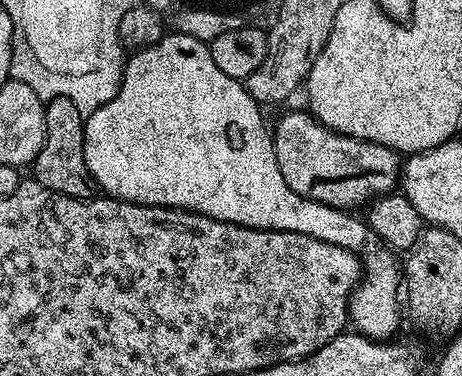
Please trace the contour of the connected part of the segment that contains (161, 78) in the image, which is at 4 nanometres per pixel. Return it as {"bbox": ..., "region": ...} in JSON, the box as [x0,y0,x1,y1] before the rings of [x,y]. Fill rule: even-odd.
{"bbox":[85,33,403,341],"region":[[[178,33],[166,34],[164,39],[160,39],[153,47],[144,47],[141,51],[134,51],[124,60],[123,70],[121,72],[121,88],[117,90],[117,96],[111,101],[107,101],[107,105],[103,105],[99,109],[95,109],[85,120],[85,160],[87,161],[87,169],[89,170],[89,177],[93,180],[94,184],[98,188],[101,187],[106,196],[112,197],[114,199],[123,199],[127,203],[141,203],[145,207],[175,207],[179,211],[194,211],[200,215],[206,215],[212,219],[218,219],[219,221],[227,221],[228,223],[234,223],[240,227],[254,227],[255,229],[267,229],[268,231],[294,231],[295,233],[303,233],[304,235],[310,235],[315,237],[319,241],[324,243],[340,243],[342,247],[350,248],[357,252],[358,256],[363,260],[363,281],[358,283],[357,290],[353,292],[350,300],[350,314],[351,323],[360,334],[367,335],[371,339],[376,339],[378,341],[389,341],[394,338],[393,334],[401,327],[401,307],[403,311],[403,267],[397,264],[397,259],[392,255],[394,252],[390,250],[388,246],[383,242],[383,240],[376,234],[376,232],[370,229],[368,222],[364,218],[352,219],[350,212],[348,210],[342,209],[340,207],[332,207],[331,205],[323,205],[319,201],[311,201],[310,199],[304,199],[299,193],[295,193],[291,189],[291,185],[287,185],[287,181],[283,181],[283,173],[279,173],[279,161],[275,157],[275,149],[273,148],[273,137],[270,128],[267,126],[265,128],[265,119],[261,116],[262,108],[257,104],[256,101],[249,95],[249,91],[245,88],[244,82],[240,79],[232,79],[227,77],[227,73],[223,73],[223,69],[219,69],[219,65],[215,65],[215,57],[211,57],[209,52],[209,44],[204,43],[201,40],[196,40],[195,37],[189,35],[181,35]]]}

